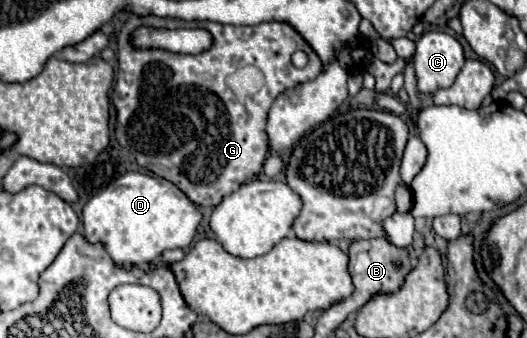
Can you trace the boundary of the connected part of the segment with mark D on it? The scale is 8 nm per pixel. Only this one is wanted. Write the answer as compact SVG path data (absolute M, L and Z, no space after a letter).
M132 171L132 173L118 177L106 191L94 195L84 205L84 209L82 209L82 229L84 229L82 235L88 243L104 243L104 249L108 251L108 255L112 257L112 261L118 267L132 269L132 267L138 267L142 263L152 263L166 249L188 247L194 241L200 219L202 219L202 215L200 215L198 207L176 185L172 185L166 179L162 181L158 177Z

